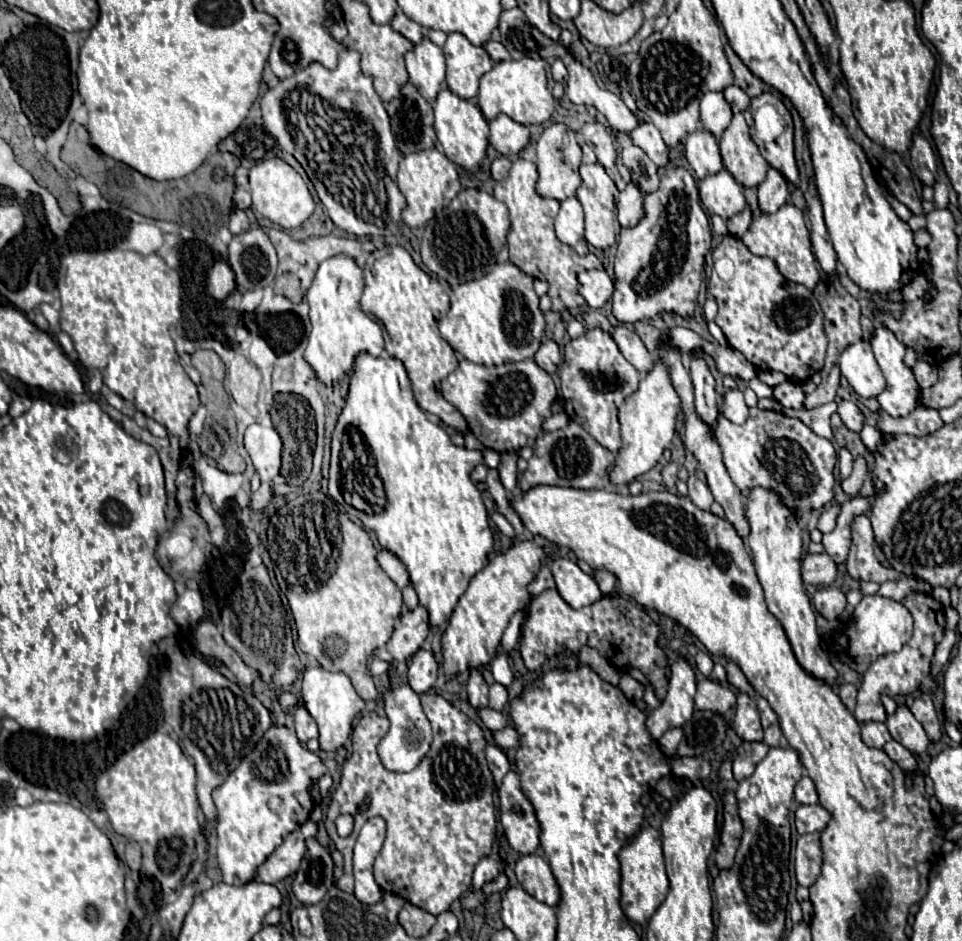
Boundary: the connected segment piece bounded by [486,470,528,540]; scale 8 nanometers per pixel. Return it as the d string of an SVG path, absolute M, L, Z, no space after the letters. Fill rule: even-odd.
M488 470L486 484L488 484L488 490L490 490L492 498L494 498L494 500L496 500L496 504L498 504L498 510L500 510L500 512L502 512L502 514L508 518L508 522L514 526L514 530L516 530L516 536L518 536L520 540L526 540L526 538L528 538L528 534L524 532L524 526L522 526L520 518L516 516L516 512L510 508L508 494L506 494L504 486L500 484L500 478L498 478L498 472L496 472L496 470Z

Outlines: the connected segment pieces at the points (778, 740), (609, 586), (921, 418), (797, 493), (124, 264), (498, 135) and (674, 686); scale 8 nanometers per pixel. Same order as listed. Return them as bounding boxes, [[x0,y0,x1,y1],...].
[[764,724,788,748],[594,570,616,594],[876,406,944,436],[714,408,836,516],[58,250,198,442],[488,114,530,156],[648,656,696,740]]

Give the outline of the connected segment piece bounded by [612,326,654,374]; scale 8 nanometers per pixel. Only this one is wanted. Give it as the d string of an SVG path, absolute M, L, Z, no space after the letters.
M616 326L612 332L612 338L616 340L620 352L624 354L624 358L642 374L648 374L654 368L654 360L650 356L650 352L646 350L646 346L642 344L642 340L630 332L624 326Z

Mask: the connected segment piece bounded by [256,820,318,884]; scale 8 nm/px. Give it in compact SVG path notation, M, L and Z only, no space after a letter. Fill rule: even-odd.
M308 820L308 824L296 828L272 856L258 868L256 880L266 882L266 884L278 884L280 880L294 876L300 868L302 858L308 854L306 840L318 836L318 824Z

